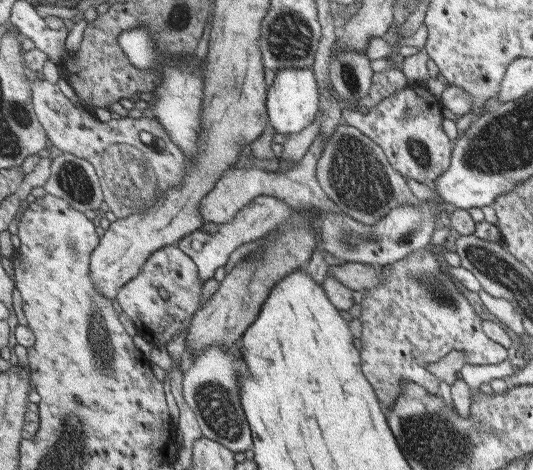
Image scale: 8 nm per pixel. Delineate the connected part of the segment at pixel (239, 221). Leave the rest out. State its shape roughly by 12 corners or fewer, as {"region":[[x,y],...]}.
{"region":[[259,195],[217,224],[197,228],[177,247],[198,281],[213,278],[231,251],[265,237],[292,209]]}

